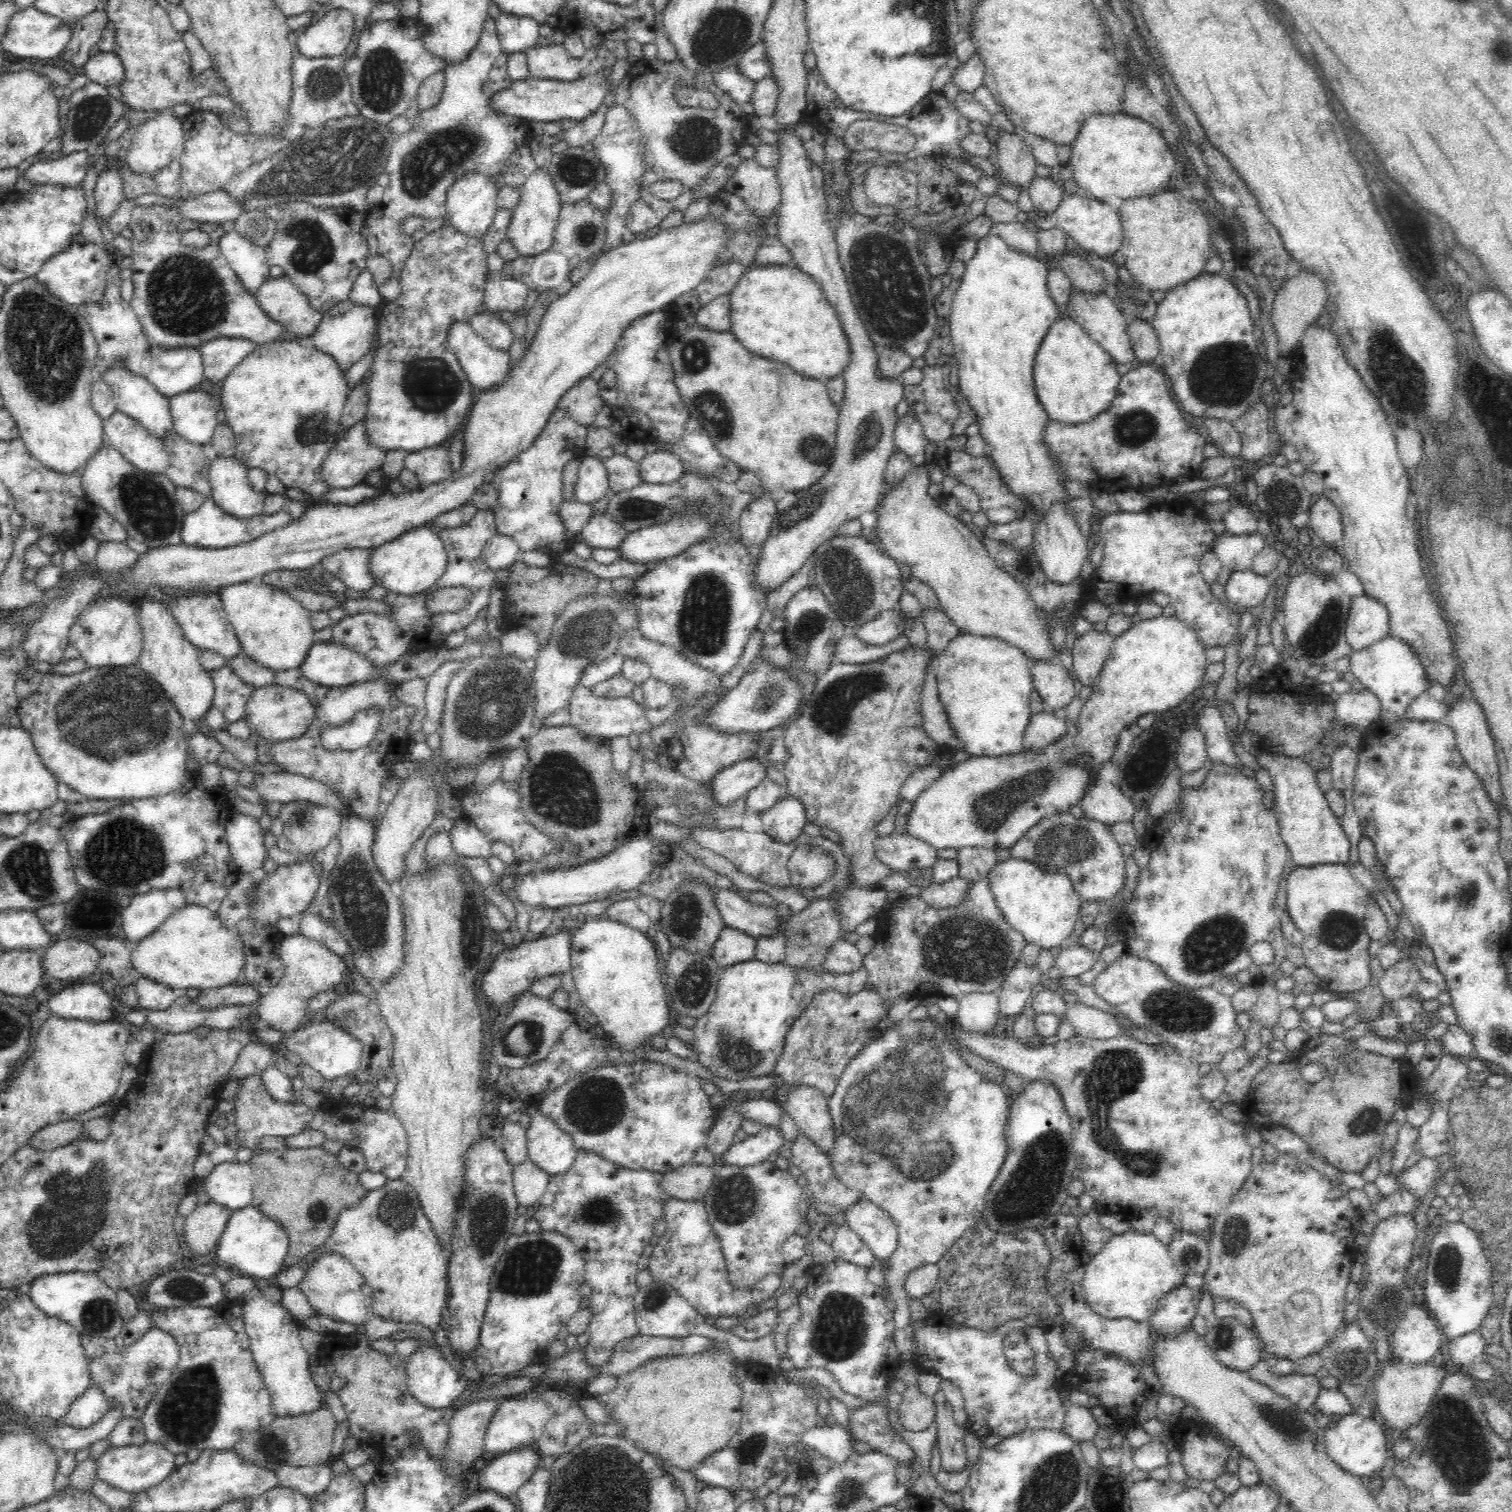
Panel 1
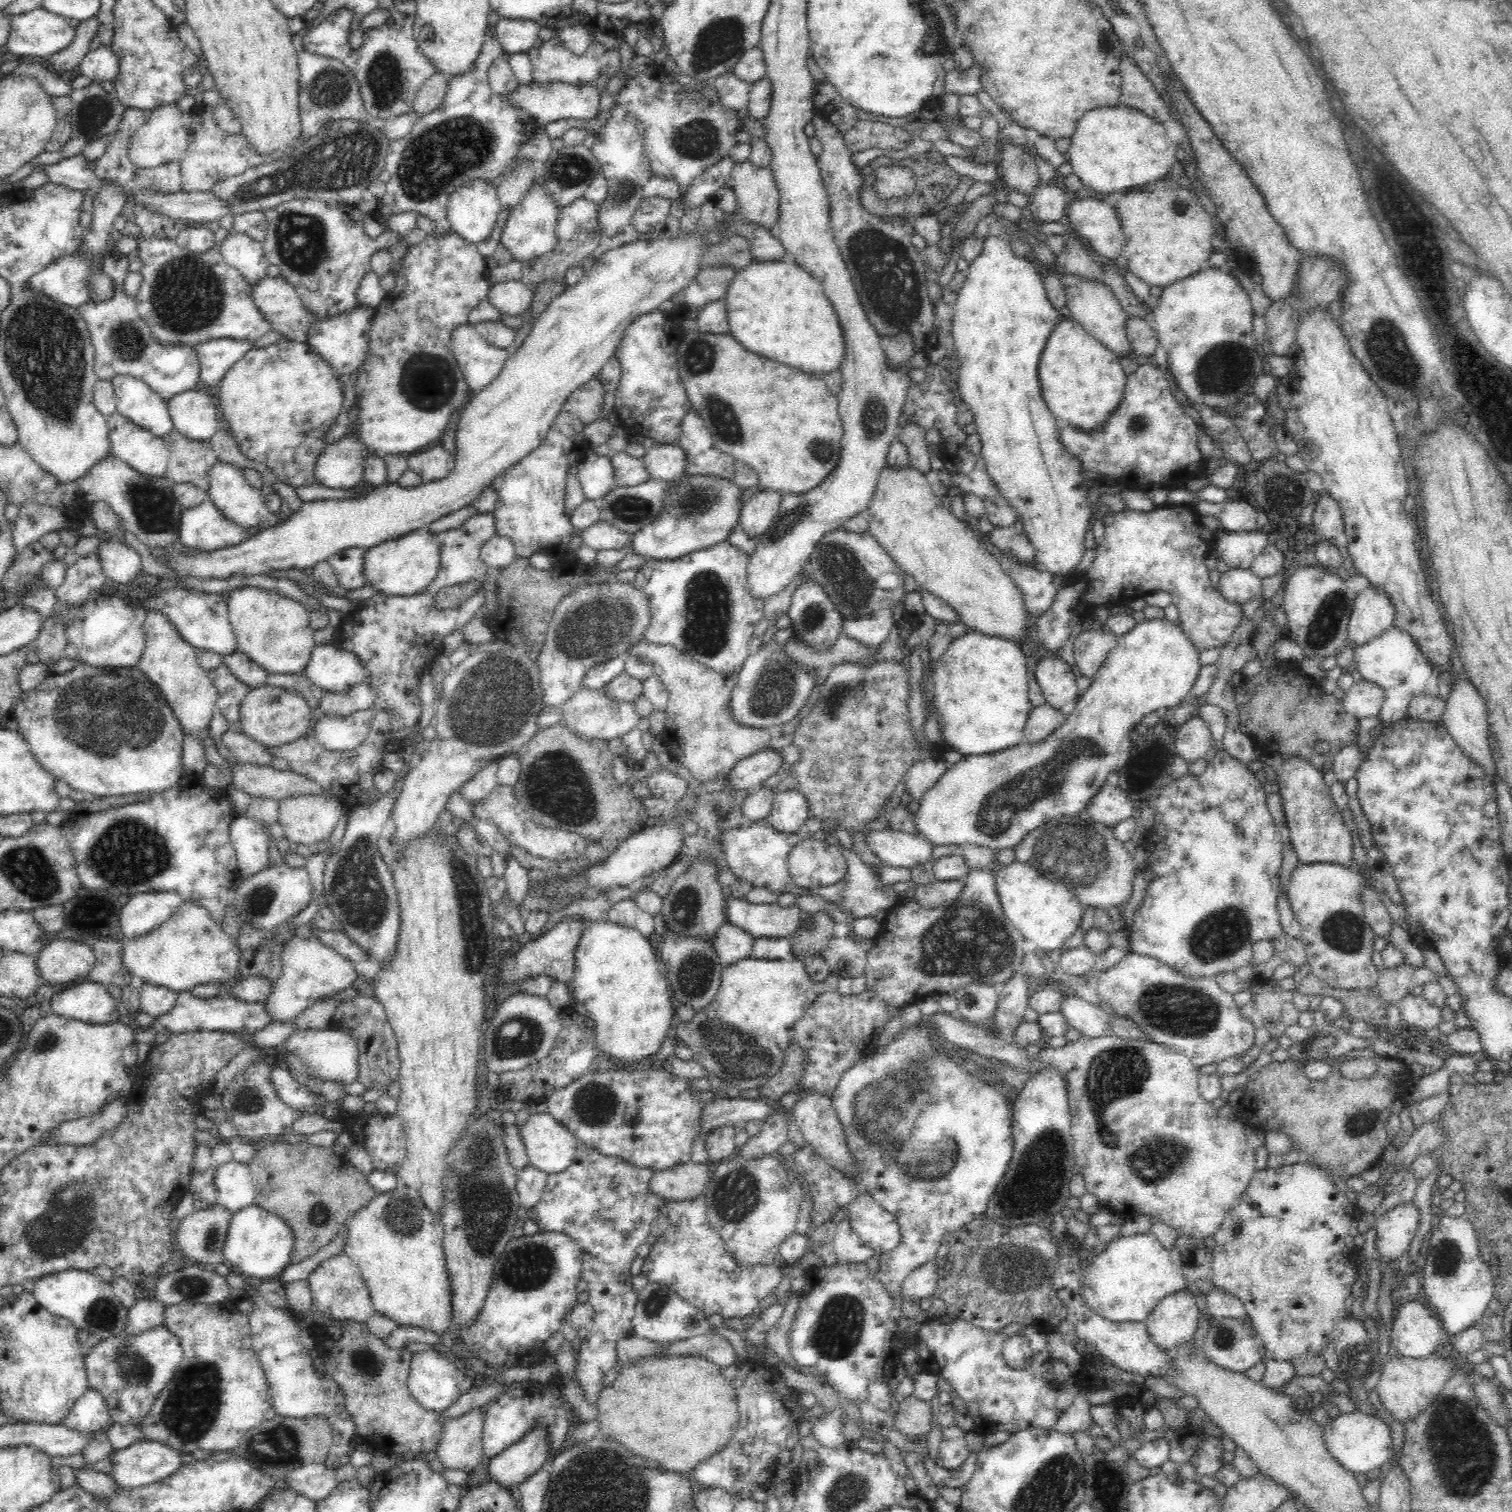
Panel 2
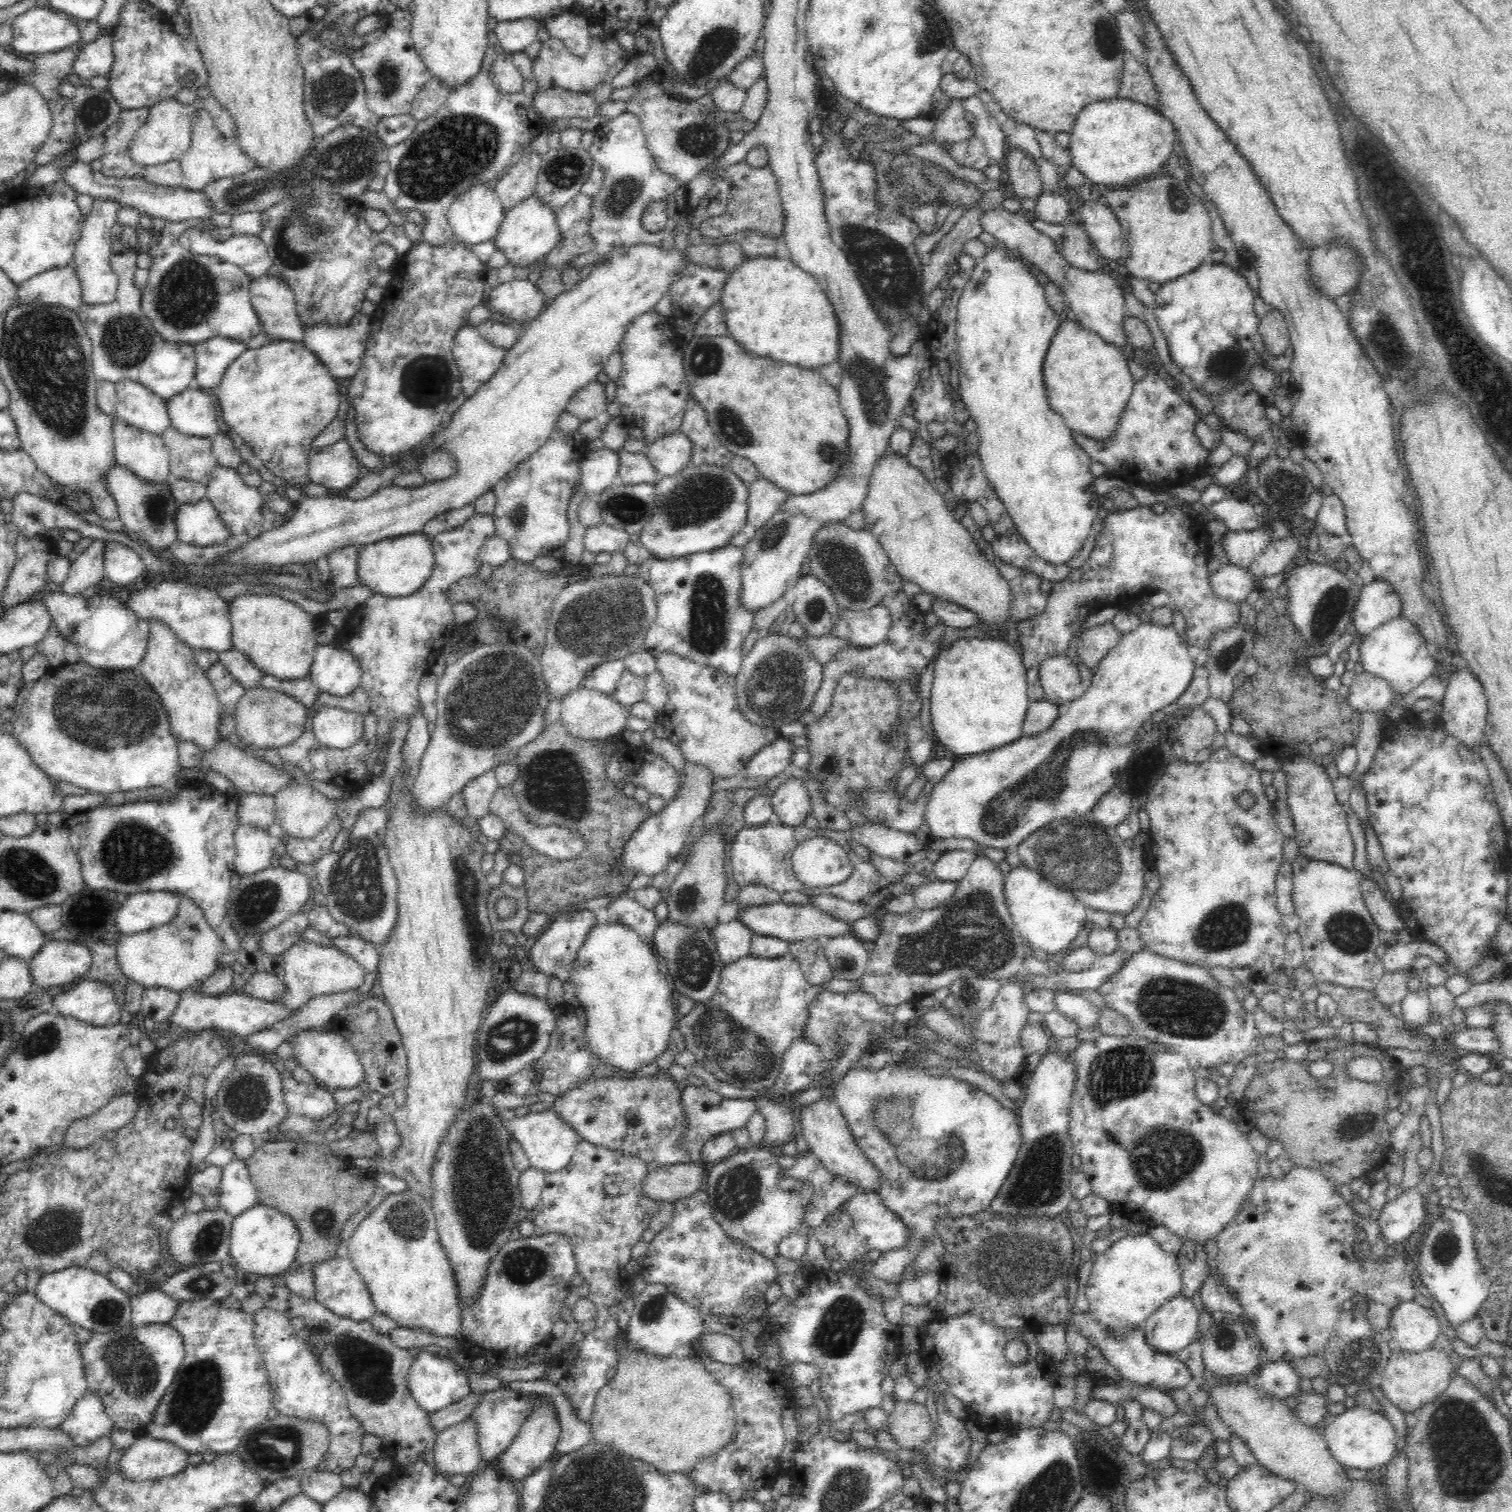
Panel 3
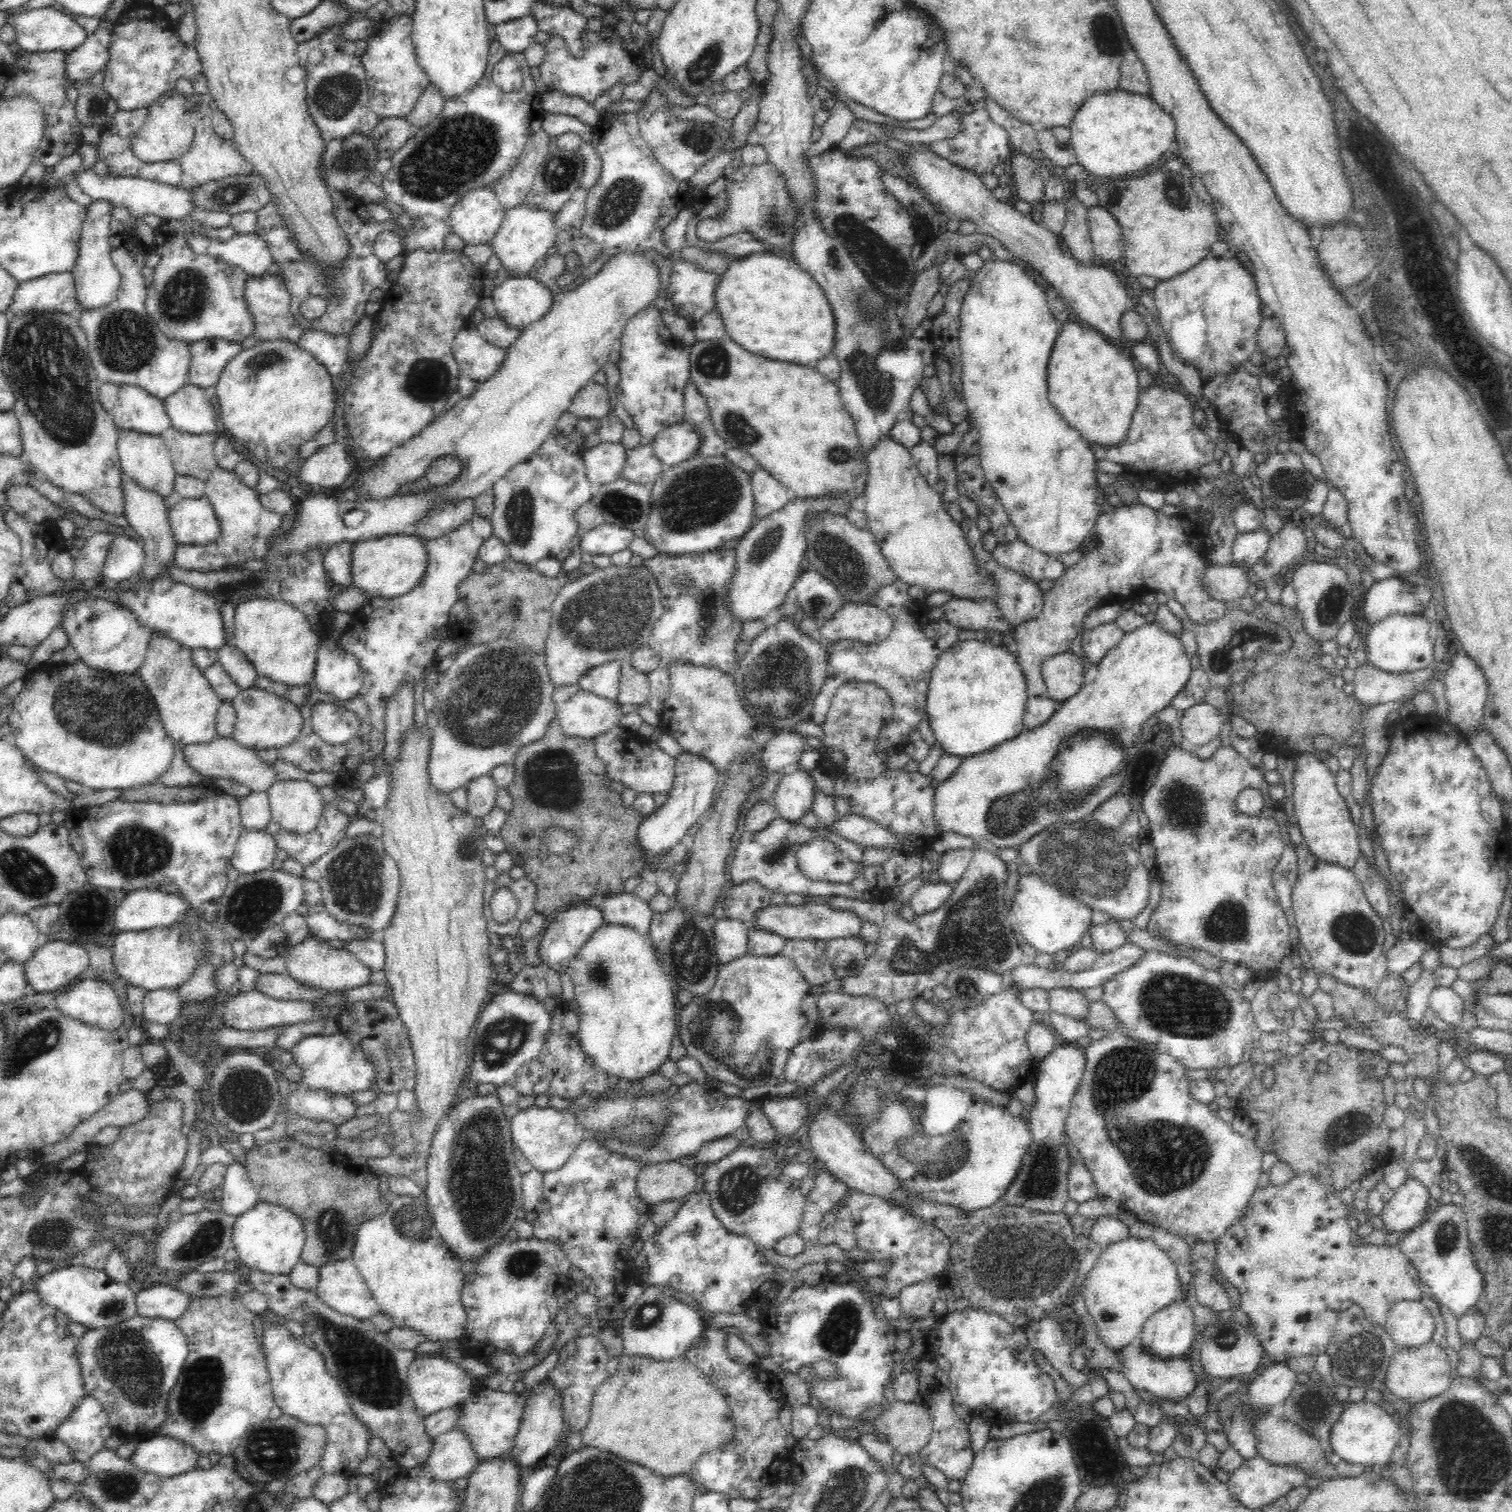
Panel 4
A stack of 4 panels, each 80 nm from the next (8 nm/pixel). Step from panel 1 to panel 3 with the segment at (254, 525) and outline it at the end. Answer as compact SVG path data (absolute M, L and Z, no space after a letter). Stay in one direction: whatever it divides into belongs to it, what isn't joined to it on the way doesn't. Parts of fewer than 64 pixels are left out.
M207 496L199 501L188 501L187 503L178 504L173 521L177 530L177 540L180 542L207 547L227 539L227 530L225 530L224 523Z

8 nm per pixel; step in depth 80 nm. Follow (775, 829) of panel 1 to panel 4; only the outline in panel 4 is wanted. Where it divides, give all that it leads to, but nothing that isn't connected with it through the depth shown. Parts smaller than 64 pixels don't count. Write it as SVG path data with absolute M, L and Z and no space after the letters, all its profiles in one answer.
M799 766L793 774L784 774L777 783L772 804L780 818L798 822L812 809L816 782L811 771Z

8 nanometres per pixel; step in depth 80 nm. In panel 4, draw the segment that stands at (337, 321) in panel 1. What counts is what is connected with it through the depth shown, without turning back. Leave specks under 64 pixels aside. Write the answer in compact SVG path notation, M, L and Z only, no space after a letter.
M304 329L296 342L322 364L332 377L341 375L348 368L348 336L333 336L316 330Z

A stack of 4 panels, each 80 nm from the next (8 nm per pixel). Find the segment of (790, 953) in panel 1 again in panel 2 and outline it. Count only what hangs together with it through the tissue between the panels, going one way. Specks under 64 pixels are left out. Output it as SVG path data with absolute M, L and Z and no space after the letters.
M824 911L814 913L812 928L800 928L790 939L793 958L799 958L804 953L823 954L828 948L830 938L834 937L834 920Z

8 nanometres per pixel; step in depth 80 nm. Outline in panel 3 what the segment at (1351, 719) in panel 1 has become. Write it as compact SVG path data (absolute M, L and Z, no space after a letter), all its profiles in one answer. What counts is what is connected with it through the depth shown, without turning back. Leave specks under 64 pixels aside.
M1358 672L1349 687L1348 701L1360 712L1386 709L1396 698L1396 689L1386 679L1370 672Z

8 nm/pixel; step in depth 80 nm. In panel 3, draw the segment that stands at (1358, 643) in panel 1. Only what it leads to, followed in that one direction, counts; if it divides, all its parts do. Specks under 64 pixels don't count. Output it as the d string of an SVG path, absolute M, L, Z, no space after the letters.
M1376 578L1370 584L1361 584L1353 617L1357 641L1383 622L1401 616L1402 608L1404 601L1390 581Z

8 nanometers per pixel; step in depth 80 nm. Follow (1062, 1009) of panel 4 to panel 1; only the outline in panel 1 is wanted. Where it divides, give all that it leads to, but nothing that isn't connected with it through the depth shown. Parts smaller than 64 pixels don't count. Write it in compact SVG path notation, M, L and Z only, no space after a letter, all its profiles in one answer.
M1079 1000L1067 1003L1062 1017L1074 1026L1076 1035L1106 1040L1121 1034L1117 1017L1104 1010L1087 1006Z

